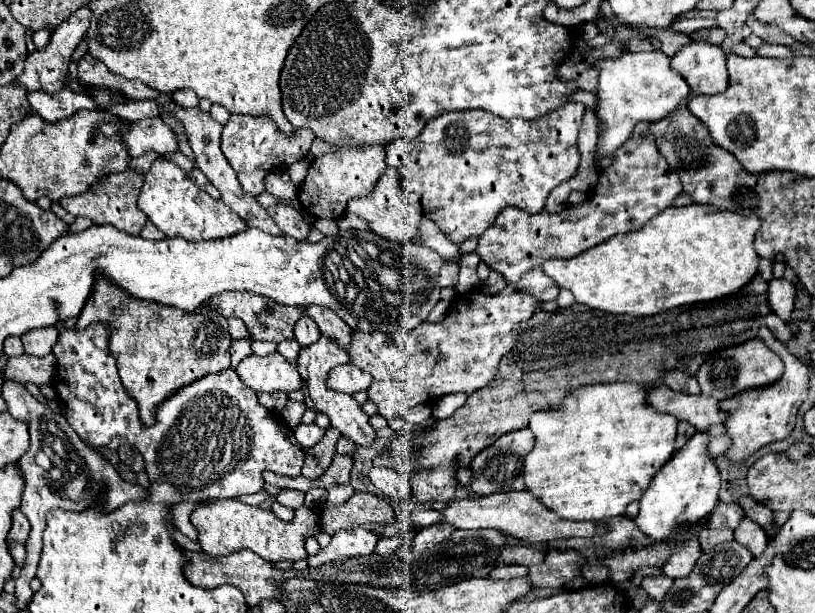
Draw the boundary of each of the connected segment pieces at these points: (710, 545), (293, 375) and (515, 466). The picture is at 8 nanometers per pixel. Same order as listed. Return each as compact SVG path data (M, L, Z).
M704 527L700 533L698 533L698 539L700 539L700 545L702 545L702 551L704 553L710 553L714 551L714 547L722 541L730 541L732 539L732 529L728 527L720 527L720 529L710 529L710 527Z
M278 351L264 357L252 353L236 367L236 371L254 391L290 393L302 389L304 385L302 377L298 375L296 363L286 361Z
M522 429L522 431L514 431L510 435L502 435L502 439L498 439L498 443L492 443L490 447L486 447L484 451L480 451L470 467L474 471L474 481L472 481L472 491L478 495L490 495L496 491L520 491L524 489L524 459L526 453L532 449L534 445L534 437L530 429Z

